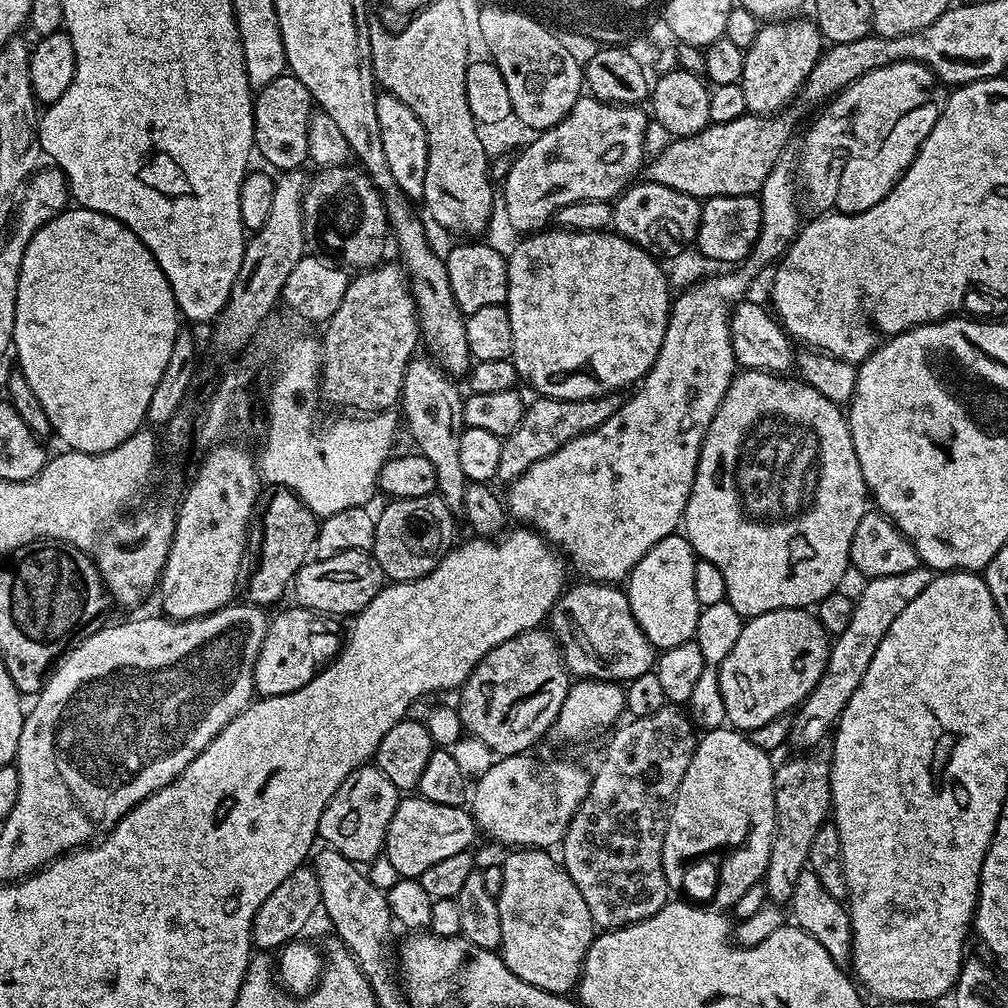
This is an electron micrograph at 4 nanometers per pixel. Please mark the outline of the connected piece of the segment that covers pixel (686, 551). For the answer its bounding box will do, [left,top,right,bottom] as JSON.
[626,534,701,650]

